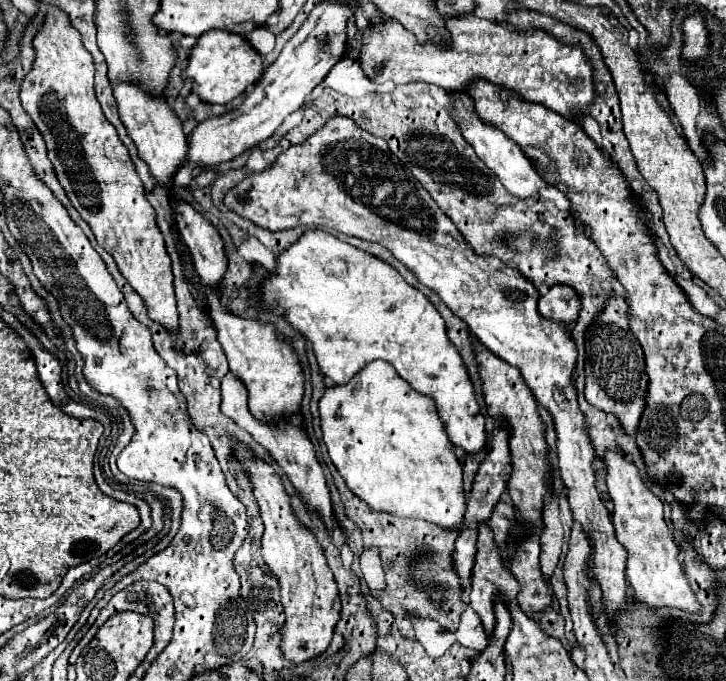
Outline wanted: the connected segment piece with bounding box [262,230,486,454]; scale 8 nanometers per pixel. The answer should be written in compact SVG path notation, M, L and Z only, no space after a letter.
M308 230L294 246L278 256L276 270L270 274L270 278L264 280L262 298L264 304L276 302L280 308L286 308L288 322L298 332L302 332L308 342L314 344L320 372L332 378L336 384L348 384L354 374L358 374L358 370L362 370L366 364L374 360L386 360L416 392L434 398L438 414L444 420L446 432L454 446L462 448L468 454L476 454L486 446L484 416L480 414L474 386L460 352L446 334L446 324L440 312L390 264L338 240L330 232Z

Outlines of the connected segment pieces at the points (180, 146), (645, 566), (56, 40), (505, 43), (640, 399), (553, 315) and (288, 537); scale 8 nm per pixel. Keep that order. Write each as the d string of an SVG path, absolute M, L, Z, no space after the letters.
M114 86L114 96L118 102L120 120L126 126L128 136L138 148L140 160L144 160L150 168L152 178L160 188L170 188L170 182L176 174L176 170L186 162L186 136L182 132L182 122L176 118L176 114L170 110L166 102L154 102L154 98L146 98L138 86Z
M622 452L606 454L606 472L608 494L614 502L612 524L618 542L628 552L626 578L630 588L634 590L634 602L640 602L650 610L672 606L678 610L700 612L700 604L678 562L680 550L674 544L672 532L664 520L664 506L660 498L656 498L648 490L648 486L638 474L638 468L632 462L628 462Z
M48 8L42 32L34 38L34 50L36 60L22 82L20 100L46 142L56 178L72 206L92 228L96 242L114 256L122 276L142 296L150 318L164 326L176 326L178 312L170 256L156 224L156 212L146 200L128 150L118 140L114 126L106 122L96 100L90 52L84 50L78 32L58 8Z
M466 14L466 18L448 18L454 50L438 50L438 46L418 44L416 36L402 30L398 22L382 22L362 32L362 48L356 56L372 82L426 82L450 90L468 90L474 80L488 80L506 90L520 94L528 102L542 104L560 116L584 112L594 100L592 66L580 46L562 46L550 34L510 32L498 22Z
M608 294L604 300L604 308L588 326L590 330L586 330L588 344L584 396L598 410L614 414L620 420L626 434L634 434L646 398L646 372L642 362L642 348L628 326L626 308L626 300L620 294Z
M552 286L548 294L538 300L538 312L546 320L562 322L572 326L578 316L578 294L568 286Z
M238 442L232 444L232 452L252 482L254 498L258 500L260 516L264 522L262 558L280 584L280 596L282 596L280 602L286 614L286 622L280 632L282 656L292 664L312 660L330 646L334 626L340 620L338 586L334 582L332 570L326 564L324 550L318 544L312 530L304 526L304 522L298 522L290 506L290 496L284 492L282 480L276 474L276 470L262 458L256 458L252 450L246 450L246 446Z

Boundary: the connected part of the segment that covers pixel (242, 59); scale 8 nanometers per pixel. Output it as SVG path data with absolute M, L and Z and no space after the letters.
M212 30L198 38L196 46L190 50L190 64L186 68L186 78L192 84L192 92L208 104L226 104L240 96L250 84L256 84L264 72L262 56L254 46L238 34L226 30Z

